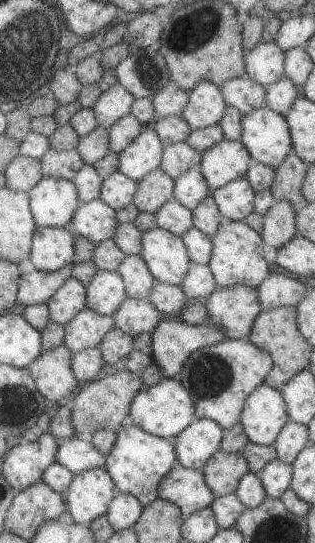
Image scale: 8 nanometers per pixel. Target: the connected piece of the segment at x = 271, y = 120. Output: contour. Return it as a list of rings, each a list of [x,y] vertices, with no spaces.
[[[261,106],[241,119],[238,140],[254,162],[272,169],[292,152],[290,133],[282,115]]]

